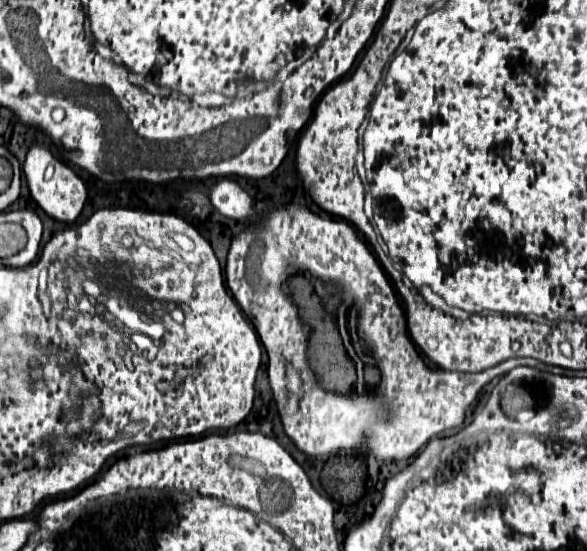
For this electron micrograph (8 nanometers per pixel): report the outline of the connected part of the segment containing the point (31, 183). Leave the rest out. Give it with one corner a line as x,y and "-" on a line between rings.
35,143
29,153
27,159
23,163
23,175
29,187
29,193
33,197
33,201
55,221
61,223
73,223
87,199
87,189
83,185
83,181
73,173
71,167
67,167
61,159
57,159
49,147
45,143

